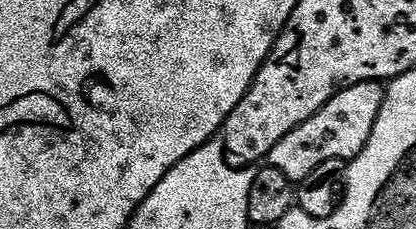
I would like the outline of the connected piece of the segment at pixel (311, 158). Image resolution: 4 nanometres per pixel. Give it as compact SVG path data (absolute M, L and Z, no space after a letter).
M373 80L342 86L332 98L321 104L321 108L317 108L317 112L313 112L313 116L301 120L297 128L289 128L289 132L269 148L266 165L277 168L277 172L285 172L285 176L297 184L309 176L317 164L325 164L325 160L354 158L357 152L361 152L365 140L369 140L369 132L383 103L384 89L382 81Z

